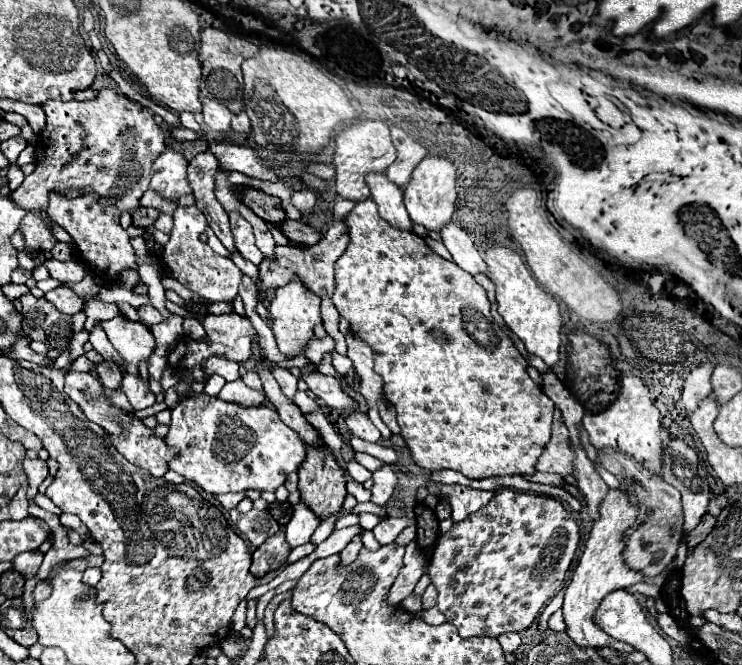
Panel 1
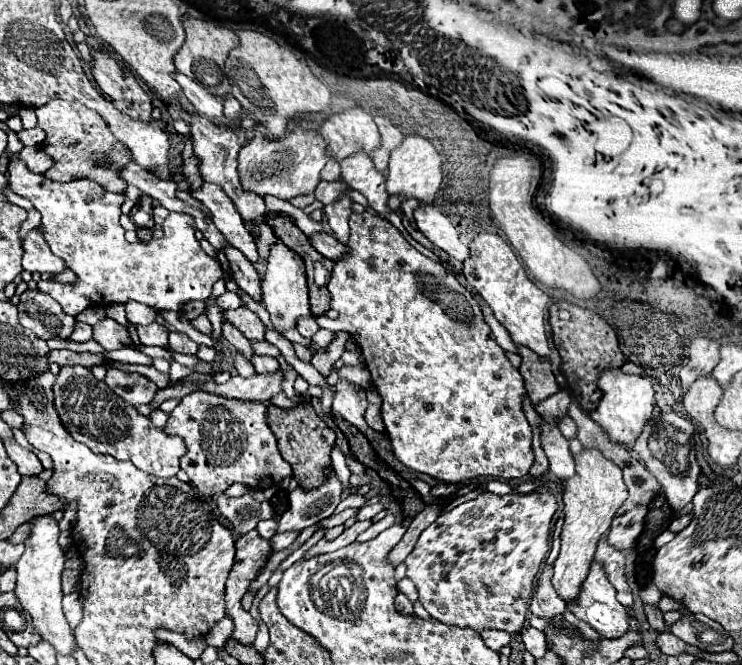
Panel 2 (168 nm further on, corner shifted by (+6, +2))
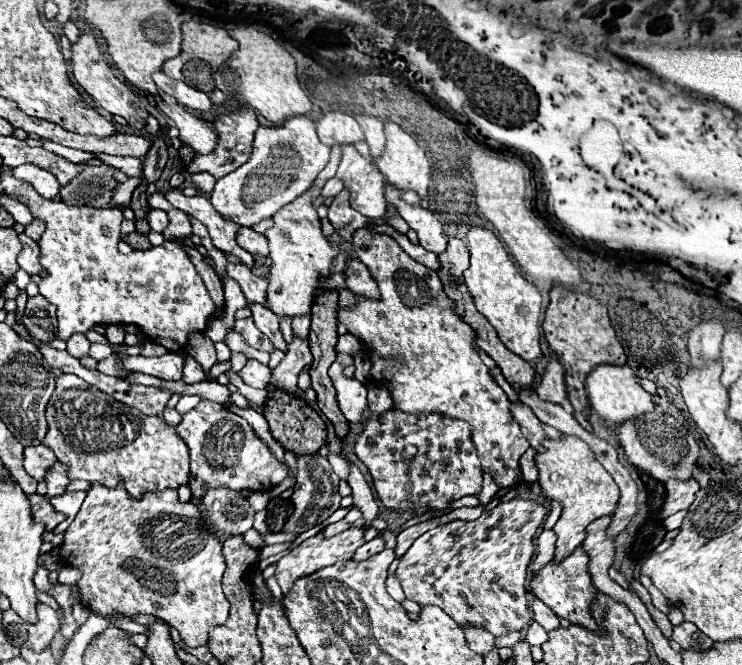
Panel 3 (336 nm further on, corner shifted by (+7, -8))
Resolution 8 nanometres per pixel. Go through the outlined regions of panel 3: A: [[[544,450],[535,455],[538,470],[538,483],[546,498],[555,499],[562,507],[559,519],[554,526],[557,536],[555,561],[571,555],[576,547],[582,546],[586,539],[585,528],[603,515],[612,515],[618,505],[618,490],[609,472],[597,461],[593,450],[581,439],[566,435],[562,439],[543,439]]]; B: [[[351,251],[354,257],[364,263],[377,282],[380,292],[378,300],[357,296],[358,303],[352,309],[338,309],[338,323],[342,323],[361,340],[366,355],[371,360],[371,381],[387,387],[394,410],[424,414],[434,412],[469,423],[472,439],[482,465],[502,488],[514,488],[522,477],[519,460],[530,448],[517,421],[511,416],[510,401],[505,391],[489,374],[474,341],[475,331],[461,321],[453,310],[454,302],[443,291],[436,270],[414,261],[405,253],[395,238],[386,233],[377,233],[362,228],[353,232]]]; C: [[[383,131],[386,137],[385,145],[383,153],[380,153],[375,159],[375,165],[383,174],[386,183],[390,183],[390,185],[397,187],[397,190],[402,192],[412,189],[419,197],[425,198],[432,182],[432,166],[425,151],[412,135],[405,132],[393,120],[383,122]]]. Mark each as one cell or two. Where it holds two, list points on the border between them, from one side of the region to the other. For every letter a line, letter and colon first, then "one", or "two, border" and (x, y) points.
A: one
B: one
C: one

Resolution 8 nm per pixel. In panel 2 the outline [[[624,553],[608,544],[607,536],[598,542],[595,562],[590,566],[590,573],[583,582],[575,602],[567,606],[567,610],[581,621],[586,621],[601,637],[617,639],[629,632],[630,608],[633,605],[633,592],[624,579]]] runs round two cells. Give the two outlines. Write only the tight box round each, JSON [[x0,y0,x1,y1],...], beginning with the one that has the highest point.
[[595,536,633,608],[567,562,630,639]]

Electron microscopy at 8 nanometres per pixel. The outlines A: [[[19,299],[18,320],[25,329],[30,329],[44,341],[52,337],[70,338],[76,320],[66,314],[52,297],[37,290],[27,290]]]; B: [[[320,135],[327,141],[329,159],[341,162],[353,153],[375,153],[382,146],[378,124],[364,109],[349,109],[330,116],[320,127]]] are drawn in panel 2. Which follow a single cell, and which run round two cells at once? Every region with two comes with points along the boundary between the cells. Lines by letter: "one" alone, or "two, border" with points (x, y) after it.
A: one
B: one

